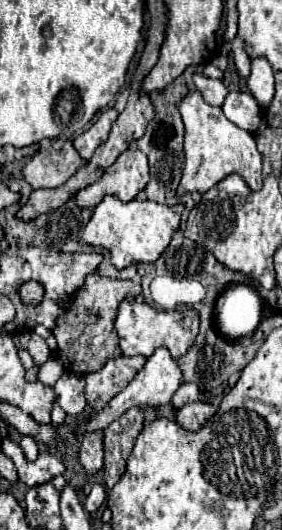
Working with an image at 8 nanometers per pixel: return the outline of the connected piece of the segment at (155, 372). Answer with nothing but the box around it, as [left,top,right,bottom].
[77,347,183,435]

